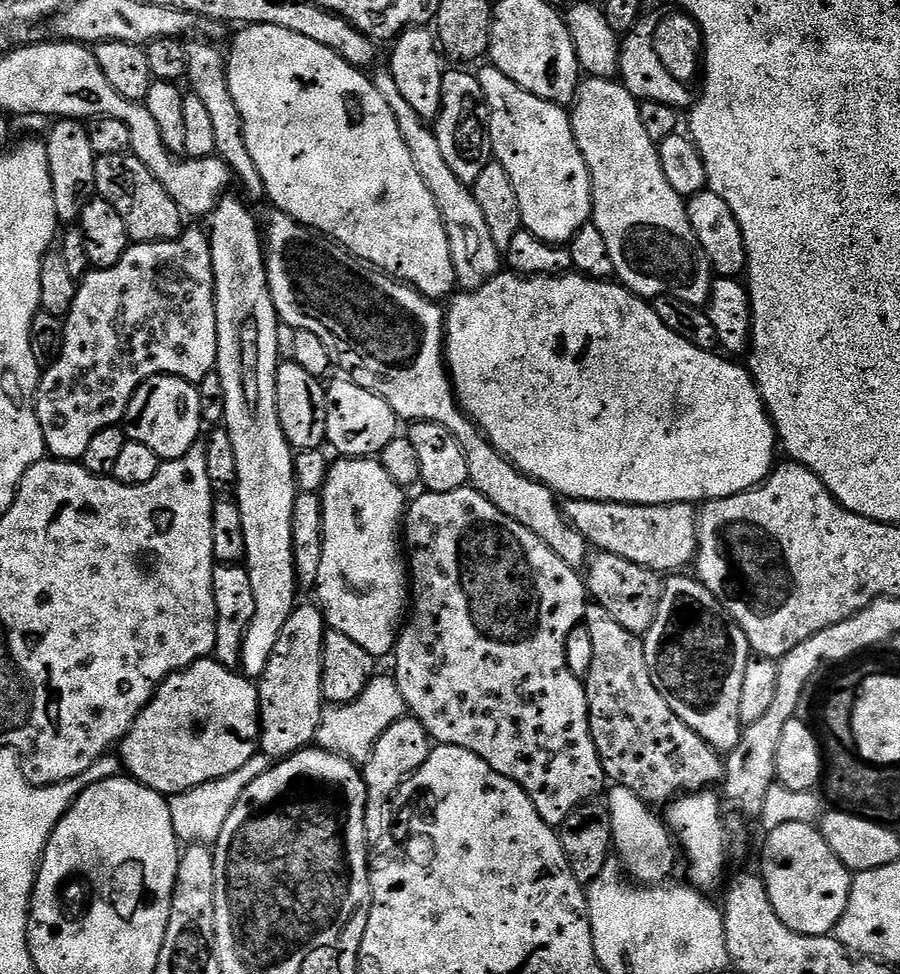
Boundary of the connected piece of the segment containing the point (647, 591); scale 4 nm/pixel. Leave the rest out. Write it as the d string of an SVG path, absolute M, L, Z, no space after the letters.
M600 552L587 561L586 587L588 595L595 603L600 604L626 630L630 630L641 638L647 637L656 615L660 612L660 599L665 599L666 584L661 573L650 570L646 566L638 566L638 562L630 562L626 558L618 558L609 552Z

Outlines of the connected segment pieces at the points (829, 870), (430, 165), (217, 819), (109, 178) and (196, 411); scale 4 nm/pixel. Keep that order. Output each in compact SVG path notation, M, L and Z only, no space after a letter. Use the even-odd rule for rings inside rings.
M790 822L771 829L767 835L762 875L778 918L798 934L829 935L848 905L853 873L830 850L819 827Z
M384 70L376 76L373 75L372 80L378 94L386 98L402 130L402 136L410 146L410 154L428 189L438 202L438 208L450 238L450 256L454 262L457 285L464 290L480 288L486 282L490 282L490 278L500 275L502 249L494 244L494 234L490 234L490 226L486 224L486 214L482 214L482 206L478 206L475 191L460 181L454 174L454 170L450 170L450 166L446 166L446 158L442 158L442 150L438 146L435 131L429 127L423 116L416 113L414 106L410 106L410 102L402 98L402 90L398 90L398 82L394 82L391 71Z
M258 752L245 766L234 773L227 775L226 778L211 780L203 783L202 786L194 787L190 792L180 793L169 799L171 806L171 822L174 824L174 832L177 839L186 844L215 843L220 836L222 826L226 824L226 819L230 816L230 811L237 804L241 797L242 790L254 782L254 778L260 777L272 765L270 756Z
M128 152L97 156L94 182L96 196L110 202L110 206L118 210L118 215L128 231L129 241L137 244L153 244L163 240L176 240L181 232L185 231L185 213L181 212L174 198L166 194L166 186L158 182L158 178L137 156Z
M151 376L146 382L142 382L122 421L125 436L134 442L142 442L142 446L150 446L150 450L154 450L154 454L158 454L161 461L182 458L182 454L189 452L201 439L200 424L202 425L202 417L198 390L196 385L181 376Z

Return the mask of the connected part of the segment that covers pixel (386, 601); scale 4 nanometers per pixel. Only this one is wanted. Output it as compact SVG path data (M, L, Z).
M340 458L337 461L337 464L335 461L329 467L328 477L322 489L324 502L324 549L322 550L322 566L318 570L318 582L314 589L314 595L317 596L315 599L326 617L327 627L331 631L341 632L350 638L354 638L354 642L358 642L358 646L362 646L362 650L366 650L372 656L377 658L383 658L383 656L391 657L396 646L396 639L400 637L402 621L410 608L410 573L406 563L406 552L402 547L402 525L406 515L406 492L405 489L396 485L394 478L390 478L390 474L386 474L386 470L380 465L379 459Z

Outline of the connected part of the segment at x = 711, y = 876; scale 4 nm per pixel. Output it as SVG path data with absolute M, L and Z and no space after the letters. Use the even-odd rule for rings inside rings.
M716 790L690 792L676 797L667 805L666 823L678 837L679 847L688 855L688 876L691 887L700 889L705 894L712 891L720 884L732 855L736 852L736 840L724 821L724 804Z

